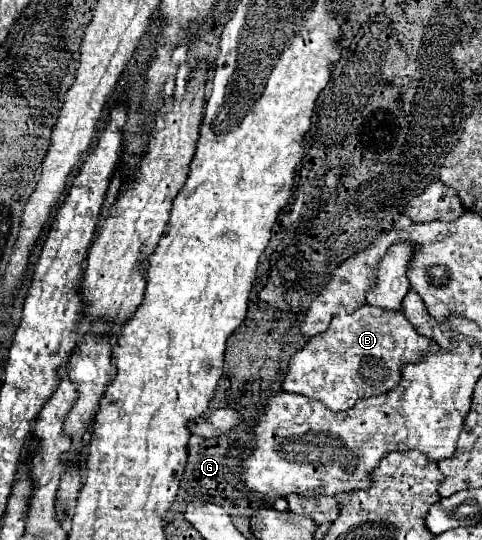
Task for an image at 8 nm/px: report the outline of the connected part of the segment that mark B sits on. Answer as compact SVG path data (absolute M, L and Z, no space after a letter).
M364 304L352 314L340 310L326 332L312 336L290 360L284 390L322 402L330 410L348 410L356 400L394 390L402 380L402 366L424 360L440 346L422 336L404 316L404 310L386 310Z

